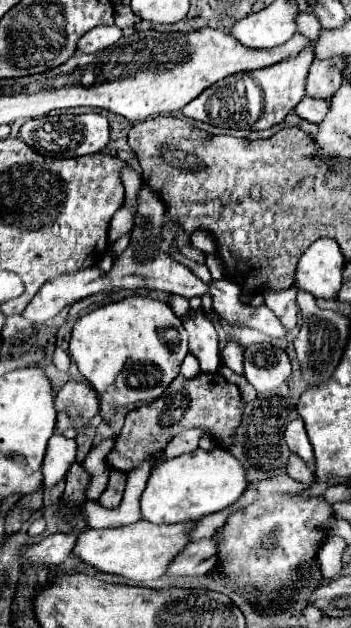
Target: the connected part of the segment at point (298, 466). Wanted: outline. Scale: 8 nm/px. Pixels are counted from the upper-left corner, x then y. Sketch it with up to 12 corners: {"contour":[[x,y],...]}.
{"contour":[[290,455],[286,463],[286,473],[310,485],[314,473],[298,457]]}

